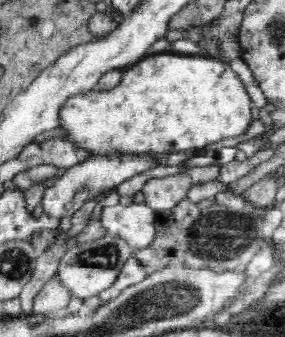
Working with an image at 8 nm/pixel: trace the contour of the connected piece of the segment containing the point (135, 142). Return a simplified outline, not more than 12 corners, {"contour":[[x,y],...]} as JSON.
{"contour":[[150,53],[71,97],[65,139],[95,155],[175,153],[253,123],[209,55]]}

